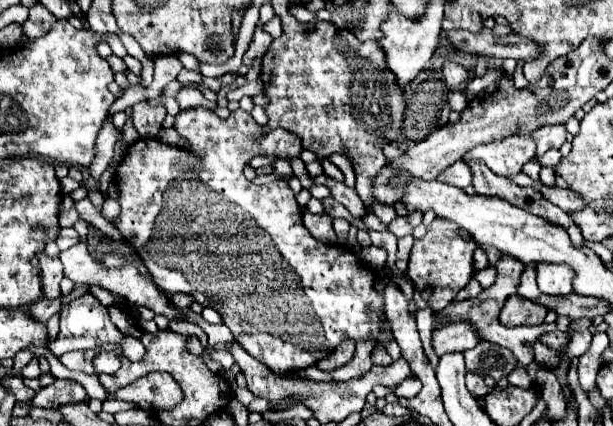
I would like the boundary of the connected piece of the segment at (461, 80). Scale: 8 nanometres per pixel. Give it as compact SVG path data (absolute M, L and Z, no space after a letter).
M447 61L443 65L443 77L445 77L445 83L451 91L455 89L461 89L463 85L467 85L467 81L471 79L469 77L469 71L465 67L461 67L459 63L453 63L453 61Z

